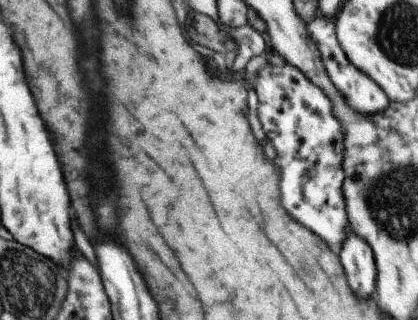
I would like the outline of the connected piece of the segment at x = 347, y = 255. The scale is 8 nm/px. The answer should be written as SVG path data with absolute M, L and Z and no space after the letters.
M350 228L346 230L346 240L342 244L340 262L344 264L350 288L360 296L368 298L376 288L376 264L372 248L366 240L360 240Z

